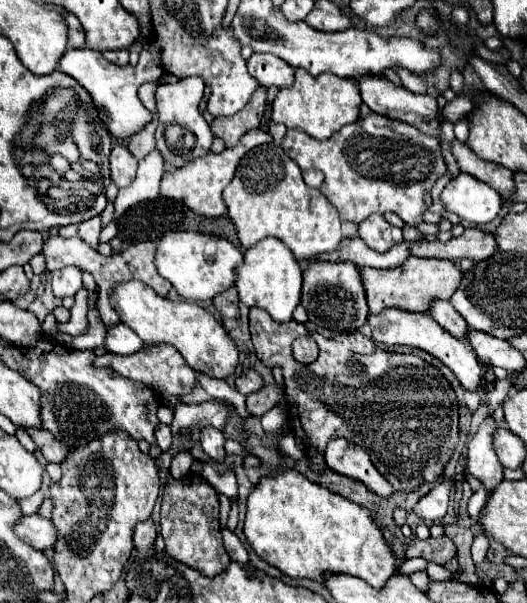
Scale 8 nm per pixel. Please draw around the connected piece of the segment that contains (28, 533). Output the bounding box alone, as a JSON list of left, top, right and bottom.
[17,514,57,550]

